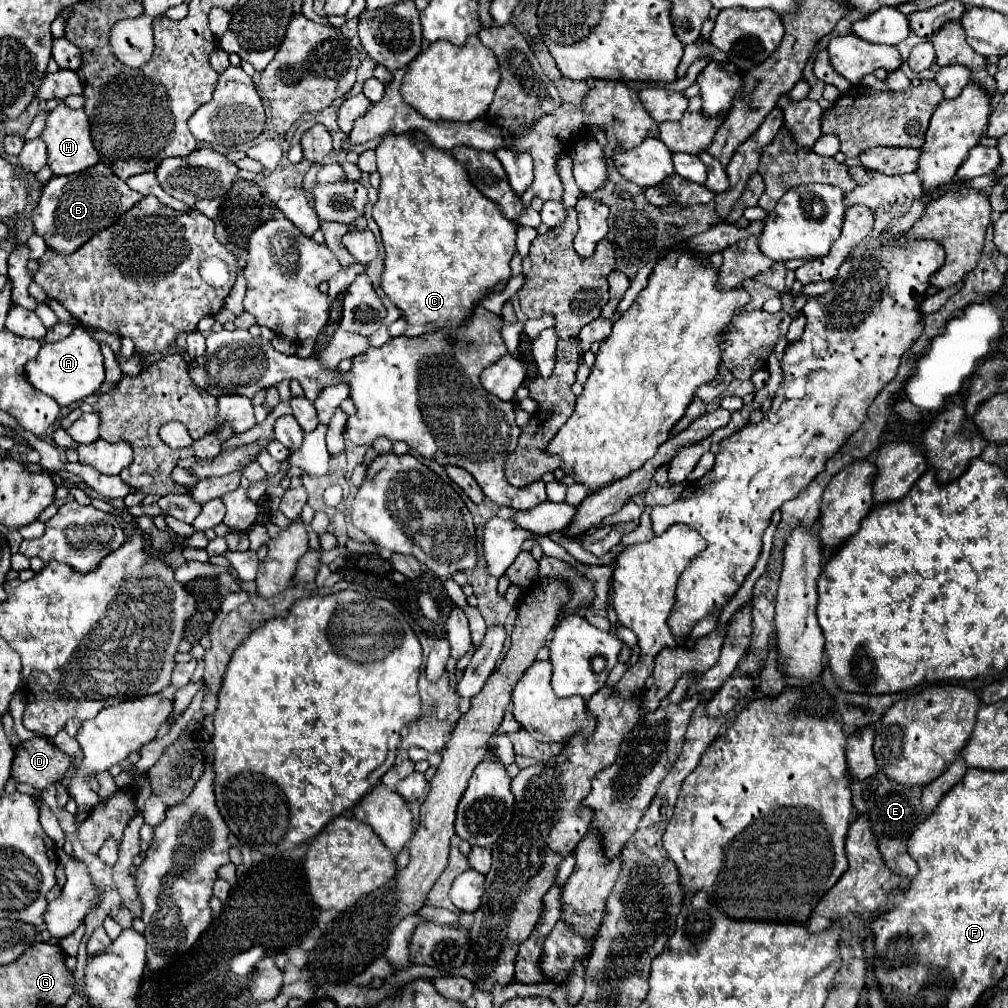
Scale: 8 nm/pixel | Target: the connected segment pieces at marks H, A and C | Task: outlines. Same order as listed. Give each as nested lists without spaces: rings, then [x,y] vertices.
[[[60,103],[48,115],[42,137],[48,145],[48,165],[54,171],[54,175],[78,173],[100,161],[100,155],[94,149],[94,143],[90,137],[90,125],[88,125],[88,117],[86,117],[84,109],[70,109],[66,103]]]
[[[74,327],[74,331],[66,339],[58,343],[44,343],[40,347],[40,353],[26,363],[24,373],[26,373],[26,381],[36,391],[52,397],[60,407],[68,407],[98,391],[98,387],[104,381],[104,359],[90,331],[82,327]]]
[[[382,135],[376,147],[378,173],[382,175],[378,201],[372,207],[372,219],[378,223],[386,249],[382,289],[402,311],[410,325],[436,323],[440,329],[464,325],[474,303],[500,279],[510,277],[510,259],[516,251],[518,225],[506,221],[500,207],[484,197],[458,165],[452,153],[438,149],[428,139],[414,135]]]

